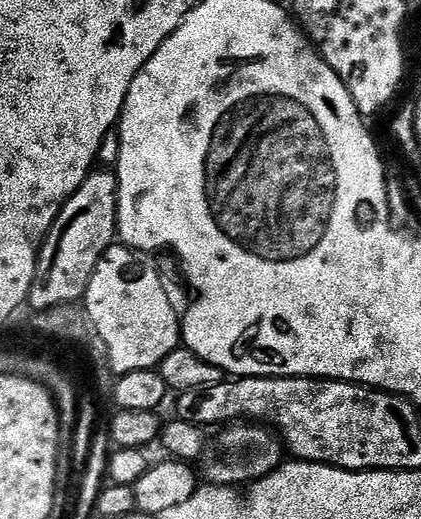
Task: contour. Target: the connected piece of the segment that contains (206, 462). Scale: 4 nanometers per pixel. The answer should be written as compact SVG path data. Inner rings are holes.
M232 422L215 437L210 437L210 450L204 451L197 461L197 472L207 484L246 486L279 467L285 456L280 437L270 427L259 422ZM211 448L215 452L211 452ZM203 475L203 476L202 476Z

